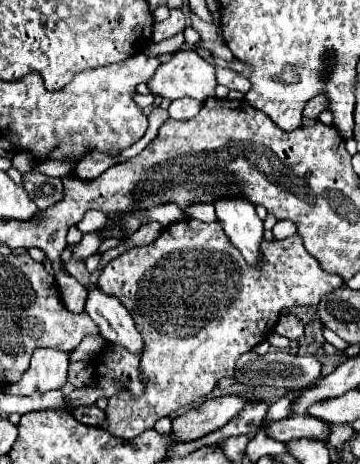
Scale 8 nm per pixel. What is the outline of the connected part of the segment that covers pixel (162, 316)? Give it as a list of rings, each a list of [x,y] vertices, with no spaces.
[[[191,219],[191,223],[177,221],[171,227],[165,227],[153,243],[131,247],[103,267],[97,287],[107,295],[117,297],[127,307],[145,339],[145,353],[139,363],[139,375],[143,377],[145,391],[139,397],[131,397],[125,389],[119,397],[111,397],[107,405],[107,421],[101,425],[103,429],[109,429],[111,435],[129,441],[151,429],[157,419],[203,399],[213,391],[219,379],[235,377],[237,359],[273,333],[281,309],[291,309],[295,305],[317,307],[327,293],[343,287],[343,279],[337,273],[323,271],[319,261],[305,251],[299,235],[273,243],[263,241],[263,257],[263,269],[247,265],[239,249],[235,249],[223,233],[219,221],[203,223]]]

